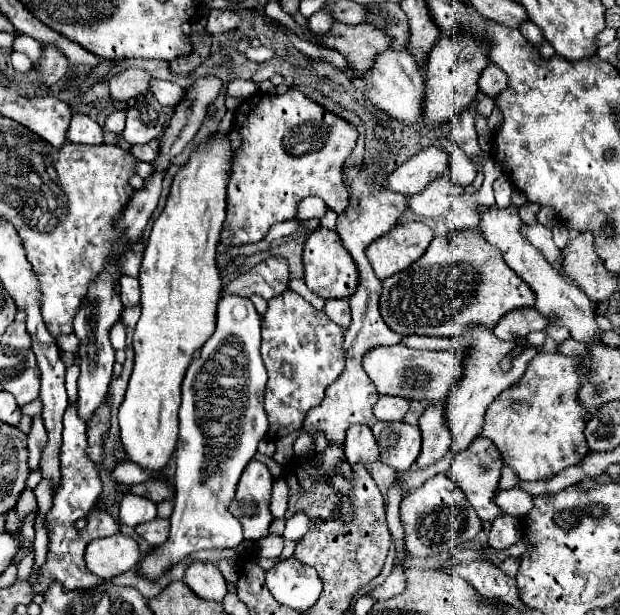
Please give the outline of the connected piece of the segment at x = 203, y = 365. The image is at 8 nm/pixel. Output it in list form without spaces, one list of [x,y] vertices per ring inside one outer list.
[[[226,295],[218,301],[216,331],[200,349],[200,357],[194,359],[182,381],[182,403],[180,403],[180,431],[174,451],[176,473],[174,473],[174,511],[170,517],[170,537],[164,545],[156,547],[140,563],[142,575],[154,579],[166,573],[174,563],[184,559],[192,551],[200,549],[236,549],[244,537],[242,527],[228,513],[228,503],[234,497],[236,481],[244,471],[244,465],[254,457],[260,439],[268,431],[268,419],[264,413],[264,387],[266,369],[260,357],[260,315],[250,299]]]

